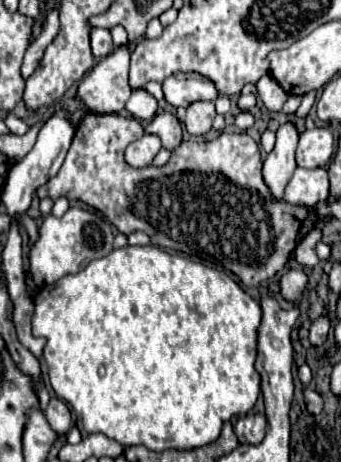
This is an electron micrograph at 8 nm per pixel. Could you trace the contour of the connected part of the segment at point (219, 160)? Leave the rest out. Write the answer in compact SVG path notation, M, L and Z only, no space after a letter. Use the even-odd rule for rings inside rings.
M87 114L83 118L83 122L77 126L77 132L75 132L75 138L73 138L73 144L69 148L69 156L65 158L59 174L55 178L51 178L51 182L47 182L47 186L43 186L43 190L37 190L37 196L43 200L43 198L61 198L65 196L67 200L81 200L85 204L89 204L91 208L99 210L119 232L123 234L129 234L129 232L135 232L135 230L141 230L145 232L149 238L151 238L151 244L153 246L165 246L165 248L171 248L171 250L177 250L177 252L183 252L199 262L205 262L205 264L211 264L211 266L221 266L229 272L233 272L235 276L239 276L239 280L247 286L247 288L253 288L253 280L255 280L255 286L261 284L263 280L267 278L273 278L289 260L291 252L295 250L295 246L299 244L299 238L309 232L313 228L313 220L315 220L315 214L313 214L313 208L305 208L305 206L293 206L293 204L287 204L285 200L275 200L271 198L271 192L267 190L263 178L261 178L261 156L259 156L259 148L257 144L253 142L251 136L247 136L245 132L241 134L227 134L227 132L221 132L213 142L183 142L183 146L179 146L179 150L175 150L171 154L171 160L167 166L163 168L157 168L157 166L147 166L147 168L131 168L129 164L125 164L125 158L123 158L123 152L125 148L129 146L129 142L135 140L135 130L121 130L121 128L135 128L135 118L127 118L127 116L121 116L121 114Z

